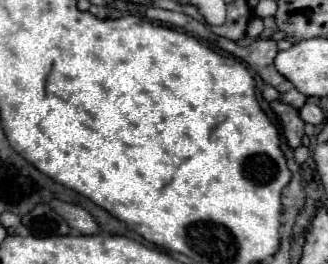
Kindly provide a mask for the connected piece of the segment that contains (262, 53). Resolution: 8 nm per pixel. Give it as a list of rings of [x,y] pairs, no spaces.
[[[218,37],[218,47],[232,53],[234,57],[242,59],[244,63],[248,63],[260,77],[264,83],[272,85],[278,93],[280,93],[280,101],[288,103],[292,107],[302,107],[302,103],[306,101],[306,95],[302,95],[300,91],[296,91],[292,87],[292,83],[288,79],[284,79],[276,69],[274,69],[274,57],[278,53],[276,41],[274,39],[256,39],[246,47],[240,47],[238,43]]]

